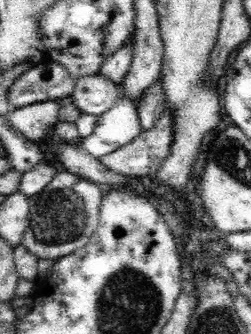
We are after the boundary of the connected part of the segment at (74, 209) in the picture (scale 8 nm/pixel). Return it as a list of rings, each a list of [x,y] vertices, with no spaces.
[[[67,170],[57,172],[49,185],[30,197],[30,213],[21,244],[37,258],[58,260],[83,247],[99,223],[99,206],[103,193],[95,182]]]

